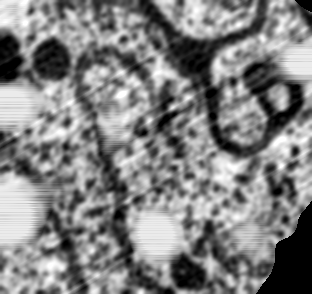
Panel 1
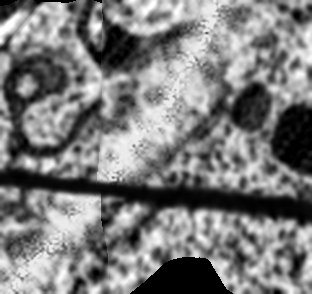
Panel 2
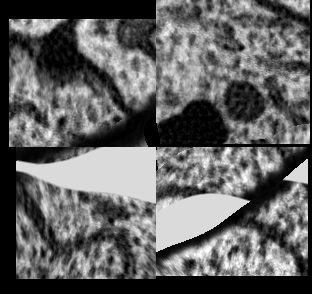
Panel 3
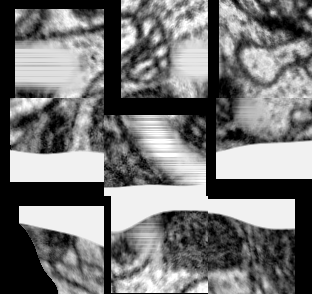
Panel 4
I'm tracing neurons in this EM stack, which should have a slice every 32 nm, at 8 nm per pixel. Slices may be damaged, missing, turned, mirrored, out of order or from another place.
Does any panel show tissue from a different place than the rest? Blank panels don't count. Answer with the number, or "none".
4

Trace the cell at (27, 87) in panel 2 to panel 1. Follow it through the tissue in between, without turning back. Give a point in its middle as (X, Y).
(278, 97)

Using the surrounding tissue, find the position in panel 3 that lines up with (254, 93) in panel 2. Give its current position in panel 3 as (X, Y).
(242, 88)

